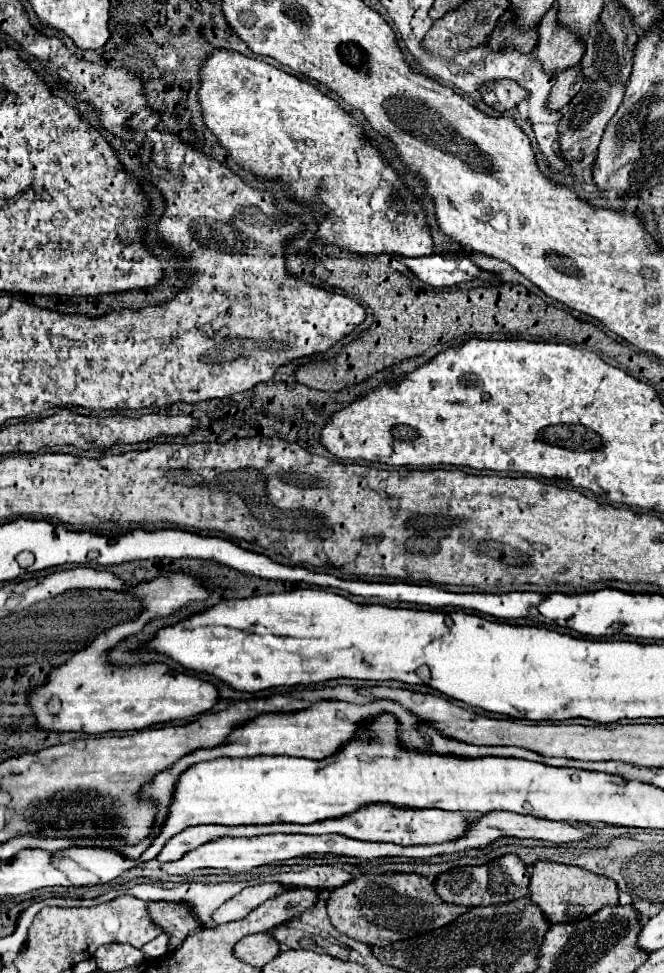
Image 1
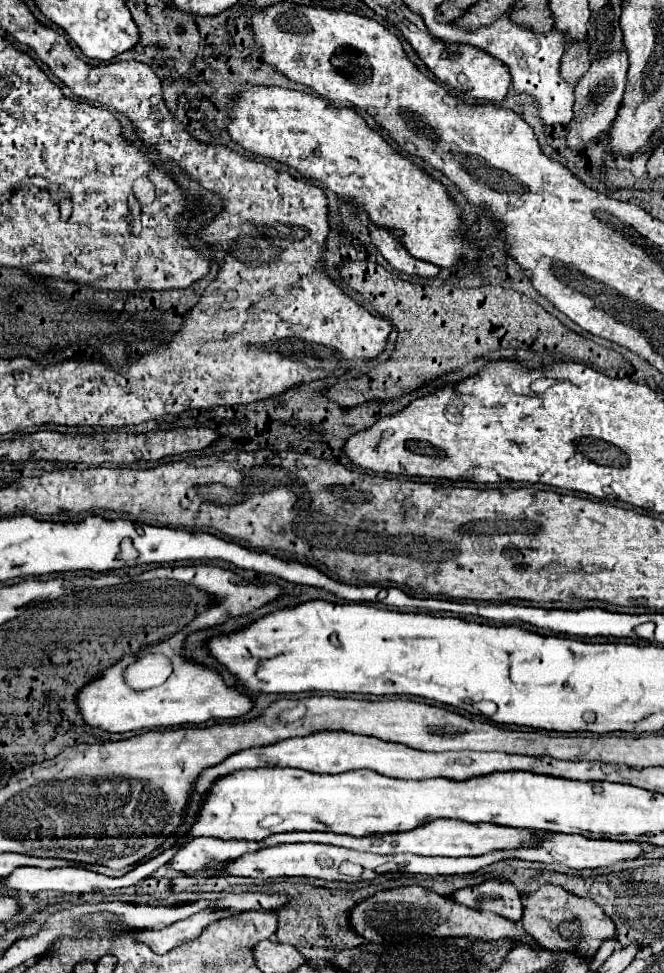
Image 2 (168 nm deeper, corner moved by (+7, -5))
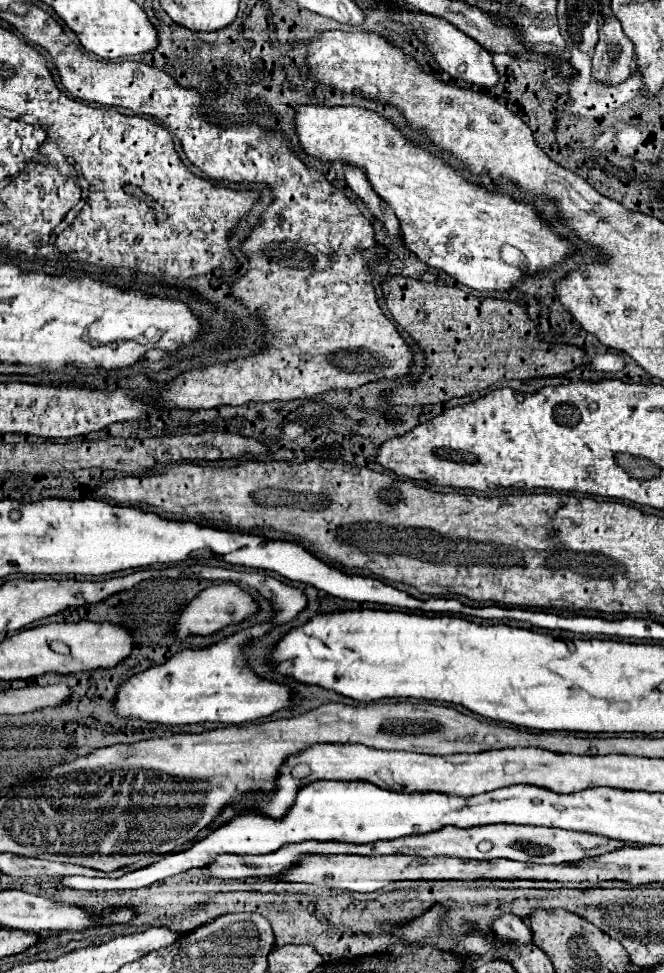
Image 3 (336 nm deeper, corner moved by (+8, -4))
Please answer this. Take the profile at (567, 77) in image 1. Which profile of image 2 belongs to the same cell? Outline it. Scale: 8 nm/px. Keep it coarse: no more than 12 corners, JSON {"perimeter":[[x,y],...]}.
{"perimeter":[[567,41],[561,75],[577,83],[589,69],[589,41]]}

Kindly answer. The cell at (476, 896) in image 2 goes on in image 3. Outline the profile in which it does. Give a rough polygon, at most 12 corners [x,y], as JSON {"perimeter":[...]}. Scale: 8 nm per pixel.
{"perimeter":[[516,914],[492,922],[498,940],[526,944],[532,940],[528,924]]}

